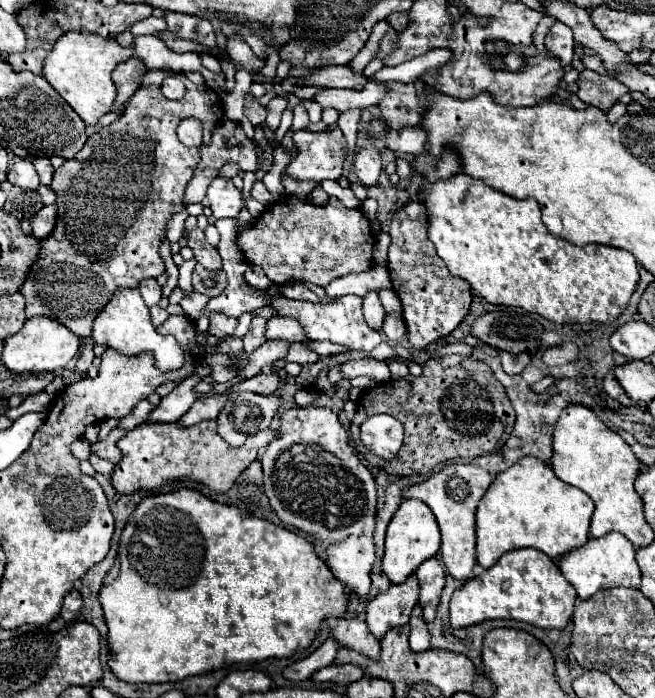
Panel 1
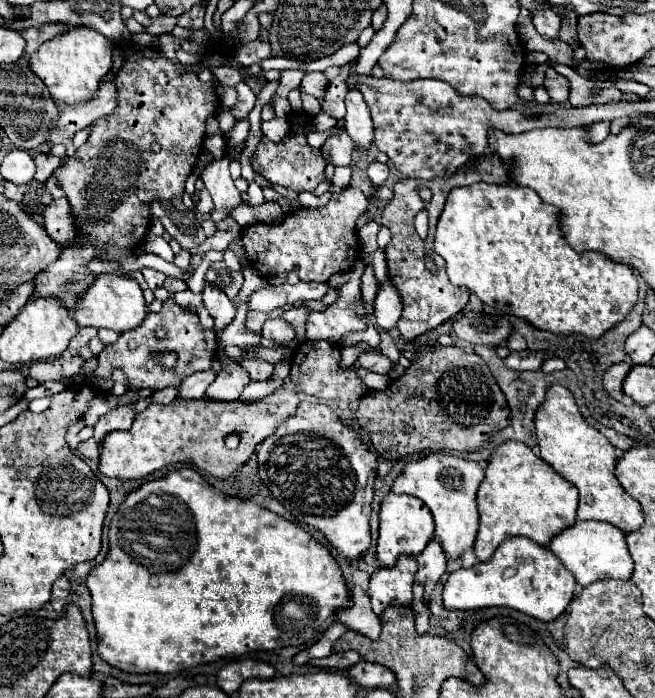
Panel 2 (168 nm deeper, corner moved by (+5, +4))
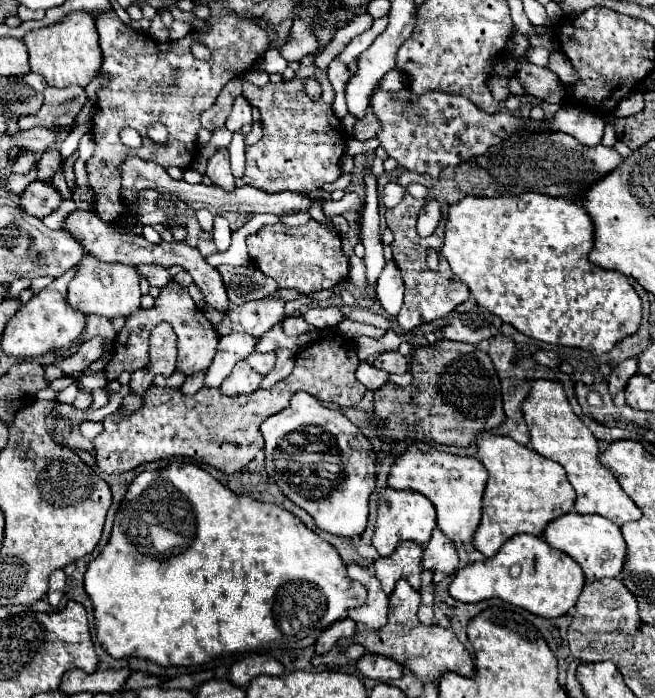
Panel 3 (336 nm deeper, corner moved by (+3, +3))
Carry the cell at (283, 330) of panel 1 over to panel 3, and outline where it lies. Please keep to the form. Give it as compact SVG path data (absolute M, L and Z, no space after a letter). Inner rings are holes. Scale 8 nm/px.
M313 307L313 309L309 309L303 317L307 319L307 323L315 325L317 329L337 327L337 325L345 319L339 307Z

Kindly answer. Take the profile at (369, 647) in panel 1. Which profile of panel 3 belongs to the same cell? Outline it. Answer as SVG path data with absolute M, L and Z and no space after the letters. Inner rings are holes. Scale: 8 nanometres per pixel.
M349 563L347 573L351 579L361 581L367 587L367 601L361 607L355 607L349 611L349 617L357 623L365 623L371 629L381 629L387 623L387 607L389 607L389 595L385 595L379 579L371 569L361 567L359 563Z

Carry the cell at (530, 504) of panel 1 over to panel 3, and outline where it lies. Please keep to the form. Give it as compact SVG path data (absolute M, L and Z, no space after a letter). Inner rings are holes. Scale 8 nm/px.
M487 437L477 443L475 457L489 471L483 493L483 517L473 535L473 545L485 557L493 557L501 545L519 533L541 535L549 521L573 511L575 491L565 477L565 469L535 453L527 445L511 441L511 437Z

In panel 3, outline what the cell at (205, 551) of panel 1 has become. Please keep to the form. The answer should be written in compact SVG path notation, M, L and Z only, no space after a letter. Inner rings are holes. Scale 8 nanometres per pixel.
M171 461L163 469L143 471L133 479L133 483L129 485L115 513L109 543L105 545L101 555L89 563L85 571L85 591L91 597L93 607L95 607L97 639L111 657L115 659L141 657L141 659L159 663L163 667L201 665L201 663L207 663L209 657L213 655L247 653L247 651L271 649L277 645L287 647L287 649L303 649L303 647L313 645L331 623L345 619L351 607L359 607L367 599L367 589L361 583L355 583L353 587L353 581L347 577L345 563L341 561L341 555L335 551L335 547L323 541L299 517L295 517L281 505L263 503L247 495L235 495L231 489L221 485L211 473L207 473L205 469L201 469L199 465L191 461Z

